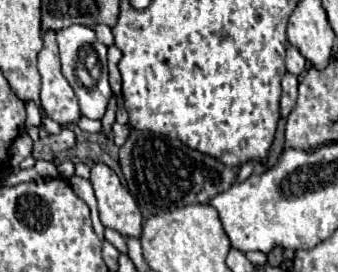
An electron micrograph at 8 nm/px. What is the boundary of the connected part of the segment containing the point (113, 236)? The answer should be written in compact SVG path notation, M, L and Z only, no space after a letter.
M105 228L104 237L105 240L107 240L109 244L113 244L121 254L127 254L127 242L125 242L125 238L123 238L119 232L110 228Z

